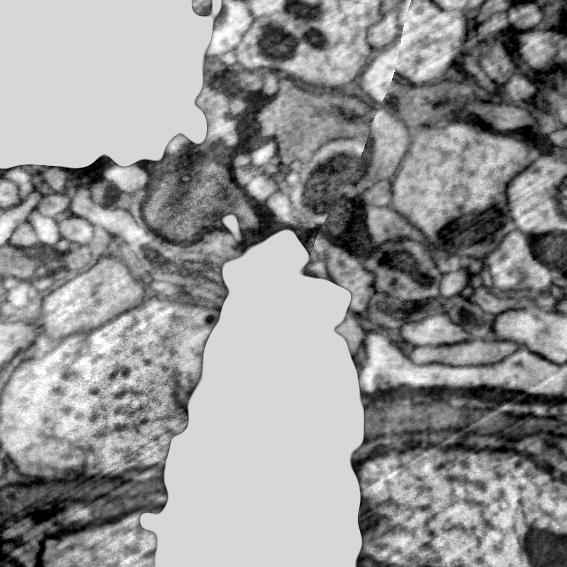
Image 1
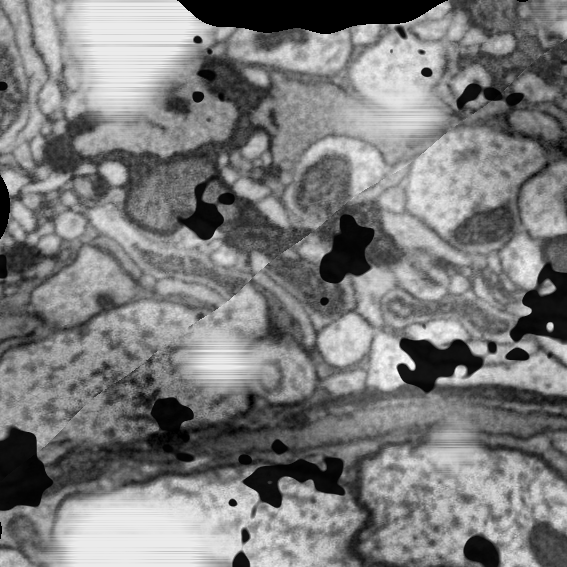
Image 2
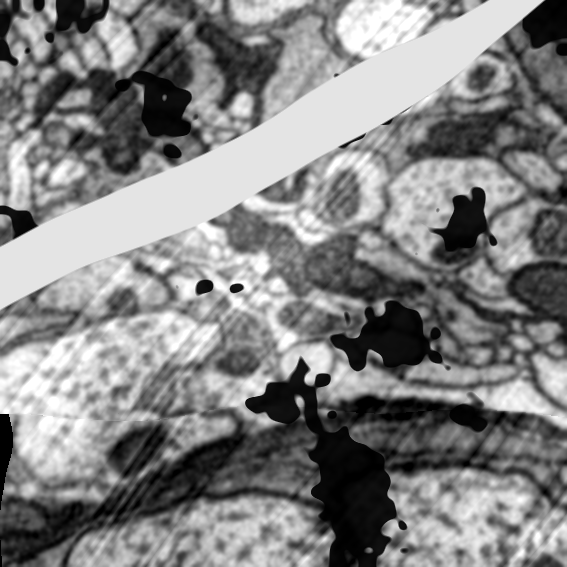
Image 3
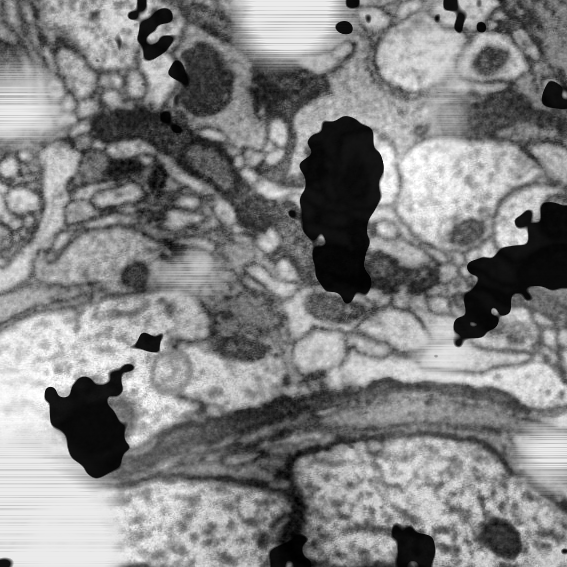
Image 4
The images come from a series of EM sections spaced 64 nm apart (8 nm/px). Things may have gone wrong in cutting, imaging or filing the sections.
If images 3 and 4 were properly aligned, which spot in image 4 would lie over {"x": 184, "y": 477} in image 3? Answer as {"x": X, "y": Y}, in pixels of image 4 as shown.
{"x": 153, "y": 459}

